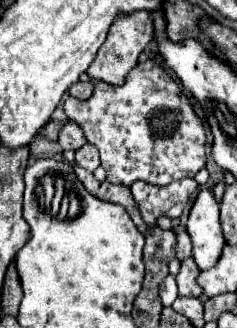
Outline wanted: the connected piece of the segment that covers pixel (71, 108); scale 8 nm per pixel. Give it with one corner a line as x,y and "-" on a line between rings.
152,60
138,62
126,76
124,86
96,82
94,94
88,100
76,100
68,96
64,102
64,112
72,122
82,128
86,140
98,148
102,168
108,172
106,180
112,184
132,186
136,180
144,180
148,184
166,186
174,180
194,176
206,166
206,132
200,118
194,114
192,104
188,96
184,96
182,88
170,78
170,74
162,66

